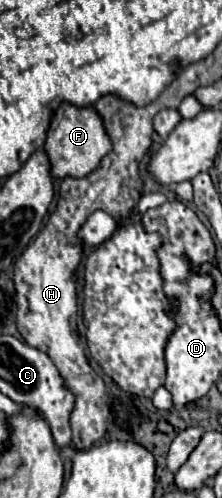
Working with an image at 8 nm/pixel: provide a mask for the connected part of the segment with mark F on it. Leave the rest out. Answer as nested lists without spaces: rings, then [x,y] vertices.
[[[63,102],[51,118],[43,150],[49,156],[53,178],[83,178],[91,170],[95,170],[101,158],[111,150],[111,140],[103,128],[99,114],[93,108],[77,108],[69,102]]]

